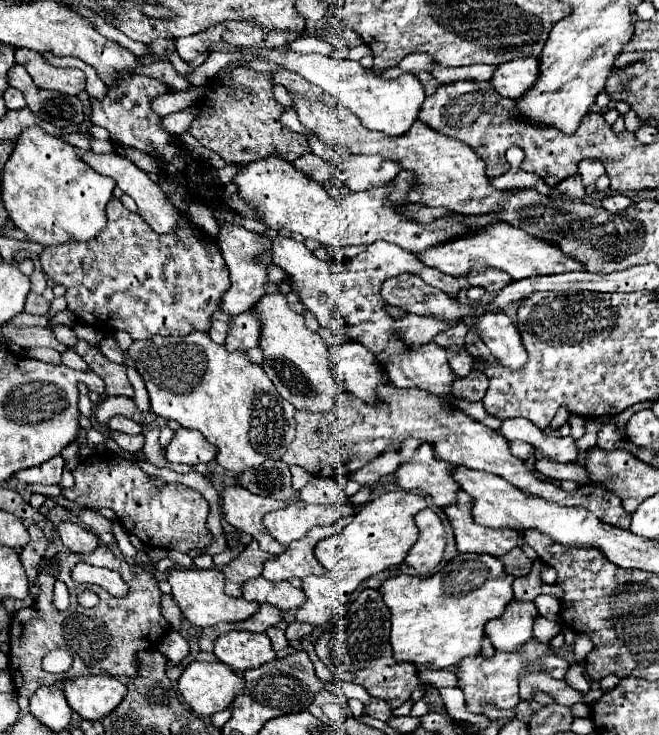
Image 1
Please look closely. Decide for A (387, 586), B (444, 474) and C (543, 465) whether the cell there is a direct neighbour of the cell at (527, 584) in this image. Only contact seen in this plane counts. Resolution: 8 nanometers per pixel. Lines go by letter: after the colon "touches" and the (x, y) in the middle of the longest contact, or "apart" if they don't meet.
A: touches (512, 588)
B: apart
C: apart

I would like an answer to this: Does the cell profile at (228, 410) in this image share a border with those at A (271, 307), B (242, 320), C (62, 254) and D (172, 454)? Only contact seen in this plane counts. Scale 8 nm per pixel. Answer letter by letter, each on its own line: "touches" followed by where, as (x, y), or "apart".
A: touches (275, 387)
B: touches (232, 351)
C: touches (170, 335)
D: touches (203, 437)

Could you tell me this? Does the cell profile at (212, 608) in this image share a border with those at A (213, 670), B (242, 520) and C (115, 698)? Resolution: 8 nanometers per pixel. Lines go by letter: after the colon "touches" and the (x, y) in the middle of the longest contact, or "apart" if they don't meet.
A: apart
B: apart
C: apart

